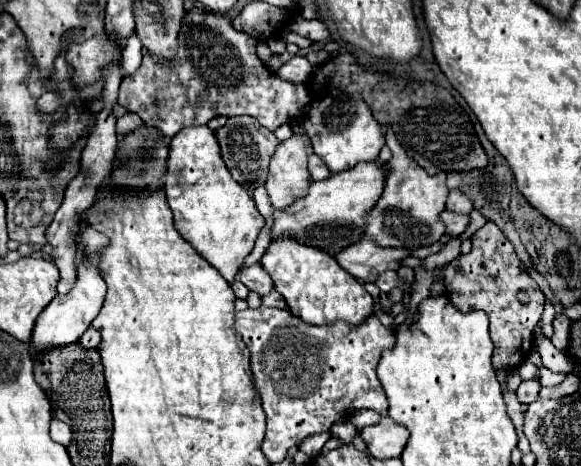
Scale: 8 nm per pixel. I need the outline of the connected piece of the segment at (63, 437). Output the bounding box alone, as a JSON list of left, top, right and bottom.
[51,419,71,447]

